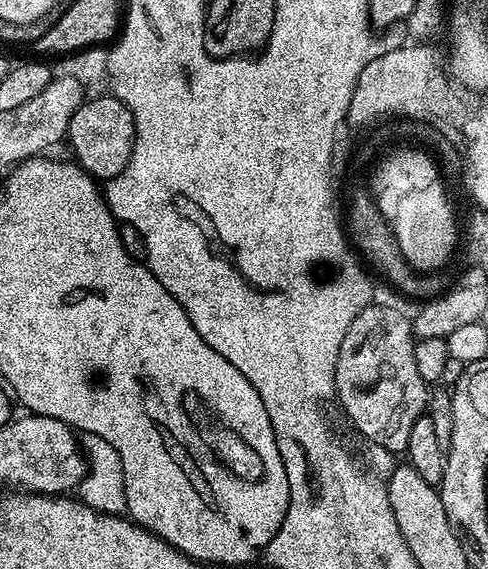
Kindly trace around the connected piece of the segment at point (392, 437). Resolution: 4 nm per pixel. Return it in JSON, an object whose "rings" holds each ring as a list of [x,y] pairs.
{"rings":[[[367,307],[349,325],[345,341],[341,341],[341,353],[337,353],[337,373],[335,374],[335,395],[343,406],[351,423],[371,443],[384,447],[387,451],[406,452],[409,433],[417,417],[421,417],[429,407],[429,385],[417,373],[414,347],[417,342],[412,331],[412,320],[402,315],[395,307]]]}

